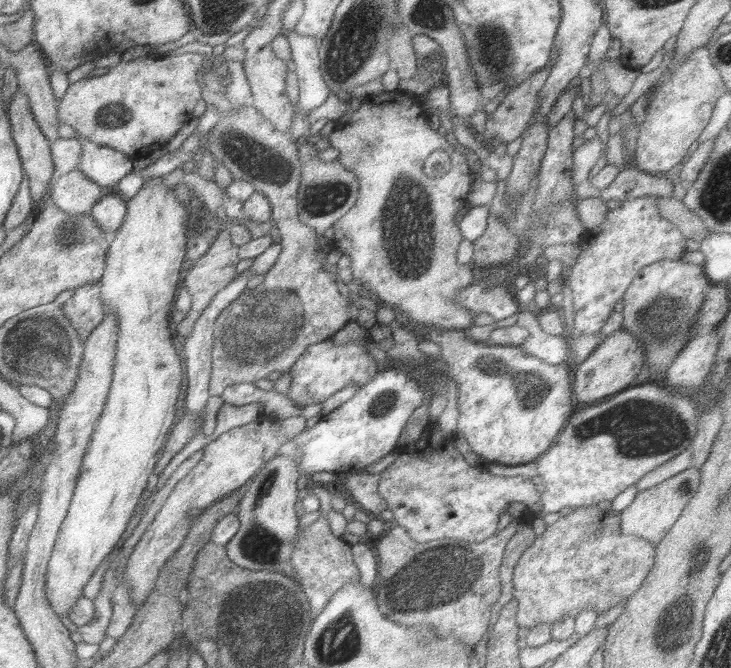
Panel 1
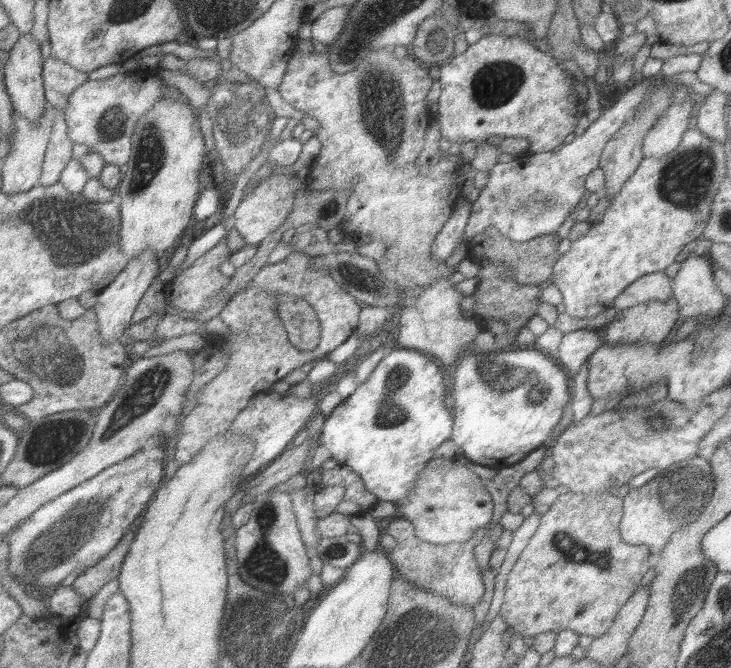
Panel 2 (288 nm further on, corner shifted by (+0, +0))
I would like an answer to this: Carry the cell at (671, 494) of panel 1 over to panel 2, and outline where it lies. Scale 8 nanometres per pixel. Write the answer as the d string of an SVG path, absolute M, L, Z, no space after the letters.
M703 458L685 460L681 466L671 466L647 484L629 490L623 496L623 518L619 522L619 538L625 544L647 546L655 558L675 532L687 526L703 512L715 492L715 476L711 464Z

